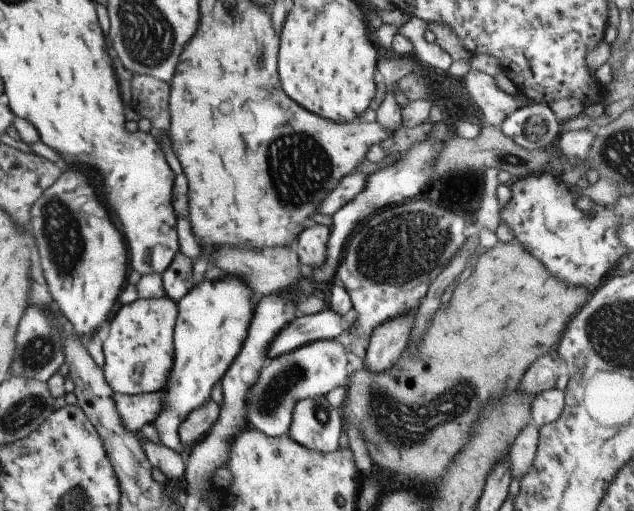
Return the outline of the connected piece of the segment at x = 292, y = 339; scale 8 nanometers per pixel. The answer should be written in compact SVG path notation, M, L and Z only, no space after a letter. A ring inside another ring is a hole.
M328 308L313 315L297 316L271 339L266 347L266 356L271 359L305 344L335 338L339 334L347 333L348 328L341 325L340 317Z

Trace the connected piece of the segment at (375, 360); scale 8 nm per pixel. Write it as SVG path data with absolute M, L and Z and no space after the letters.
M414 312L397 316L378 325L363 353L363 369L379 375L386 372L402 356L414 322Z

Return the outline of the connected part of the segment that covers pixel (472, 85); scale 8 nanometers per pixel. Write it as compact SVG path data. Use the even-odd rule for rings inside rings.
M470 69L467 72L463 86L473 104L481 111L483 125L499 127L511 112L529 104L525 100L517 101L516 96L503 93L495 86L491 76L477 70Z

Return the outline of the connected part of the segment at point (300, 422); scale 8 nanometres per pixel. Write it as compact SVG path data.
M325 397L304 399L292 411L287 436L307 451L327 455L337 449L342 426L339 410L329 406Z

